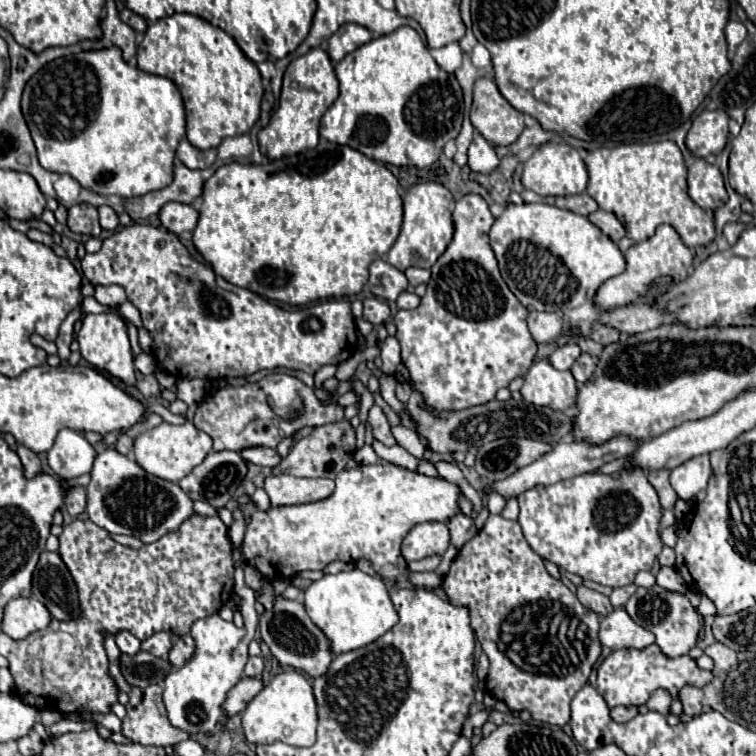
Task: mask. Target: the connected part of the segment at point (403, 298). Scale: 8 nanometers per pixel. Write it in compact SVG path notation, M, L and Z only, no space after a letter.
M406 291L400 293L400 297L396 299L398 309L416 309L418 303L420 303L420 297L414 295L414 293L406 293Z

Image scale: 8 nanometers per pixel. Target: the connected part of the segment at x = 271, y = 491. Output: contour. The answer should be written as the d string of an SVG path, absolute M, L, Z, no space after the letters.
M294 475L266 477L264 489L274 507L278 505L298 505L326 499L334 491L332 479L306 479Z

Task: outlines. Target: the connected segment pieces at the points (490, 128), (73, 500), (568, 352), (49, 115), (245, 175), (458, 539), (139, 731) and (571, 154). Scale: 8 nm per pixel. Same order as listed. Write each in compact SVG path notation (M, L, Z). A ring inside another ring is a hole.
M482 77L474 85L470 121L474 129L492 145L510 145L524 129L524 115L500 95L490 77Z
M72 487L66 497L64 497L64 503L68 507L68 513L72 517L78 517L84 513L86 509L86 489L84 487Z
M568 343L568 345L558 347L558 349L556 349L552 355L548 355L546 359L550 361L550 365L552 365L554 369L566 371L566 369L572 367L572 363L574 363L574 359L576 359L578 355L580 355L580 347L574 345L574 343Z
M118 47L68 55L42 67L24 89L22 113L36 143L40 165L54 173L72 175L82 187L94 193L128 199L142 197L172 183L176 147L186 135L182 95L168 77L130 67Z
M320 139L318 147L312 151L306 151L302 155L294 155L294 157L284 157L278 161L266 161L264 165L242 165L242 163L228 163L216 169L216 173L206 181L204 187L204 203L200 209L200 219L198 225L194 229L194 245L196 249L202 253L202 257L206 261L212 263L214 273L218 273L220 277L224 277L226 281L250 289L252 293L272 299L272 301L282 301L286 305L306 305L318 299L342 299L342 297L352 297L358 295L364 287L364 283L368 281L368 267L370 263L376 259L382 259L388 249L394 245L394 241L398 239L400 227L402 227L402 197L398 193L398 179L392 175L392 171L374 161L368 159L366 155L362 155L360 151L348 147L348 145L336 145L330 143L326 139Z
M456 513L450 521L448 521L448 529L450 529L450 535L452 535L452 545L460 551L460 547L464 543L468 543L474 535L476 535L476 527L474 527L474 521L472 517L464 515L464 513Z
M132 687L128 693L122 735L142 745L176 745L188 739L188 733L172 727L162 701L162 687Z
M546 143L540 145L534 155L524 163L524 173L522 173L522 185L538 195L578 195L586 191L588 185L588 171L578 155L576 149L572 149L566 143Z

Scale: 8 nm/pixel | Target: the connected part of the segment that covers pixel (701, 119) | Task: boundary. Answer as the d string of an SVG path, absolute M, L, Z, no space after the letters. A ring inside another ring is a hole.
M702 111L686 135L686 147L696 157L718 155L728 141L730 117L726 111Z

